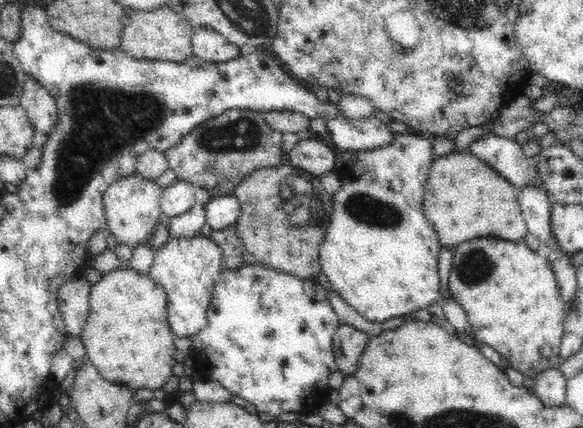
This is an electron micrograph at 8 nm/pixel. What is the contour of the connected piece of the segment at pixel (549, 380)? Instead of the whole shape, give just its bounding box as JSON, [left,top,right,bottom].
[530,367,567,406]

